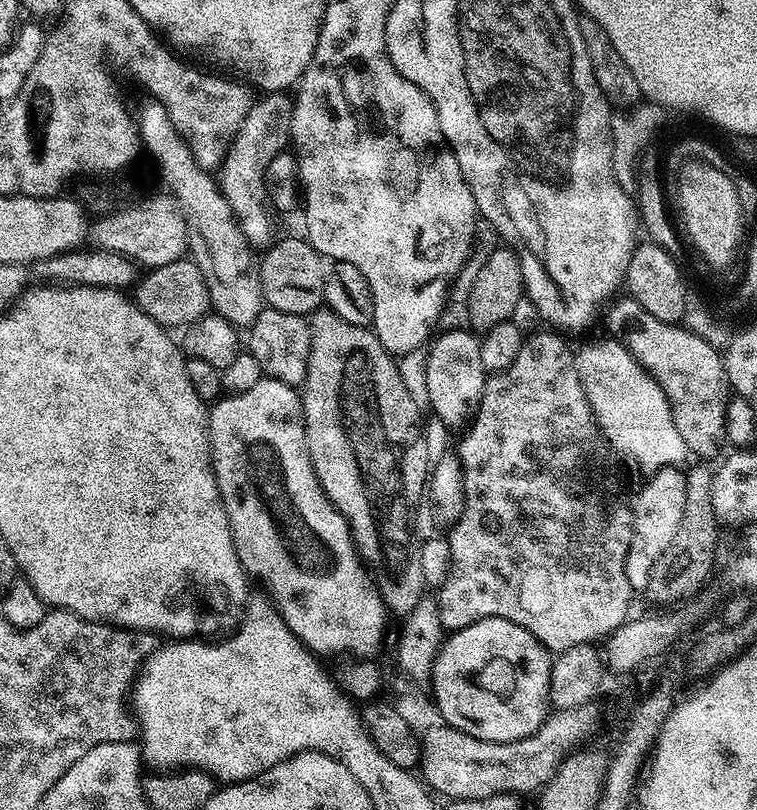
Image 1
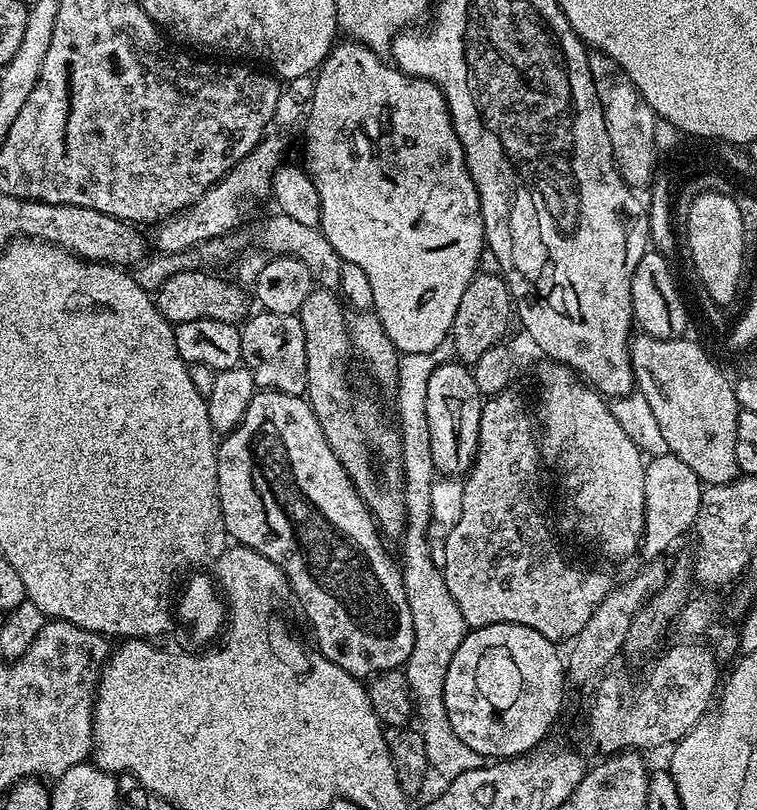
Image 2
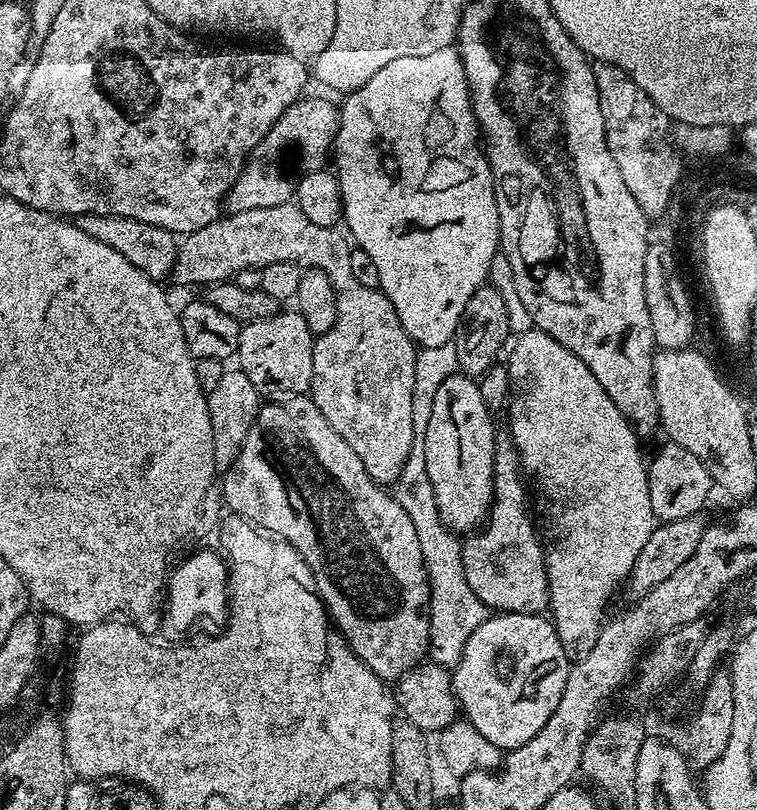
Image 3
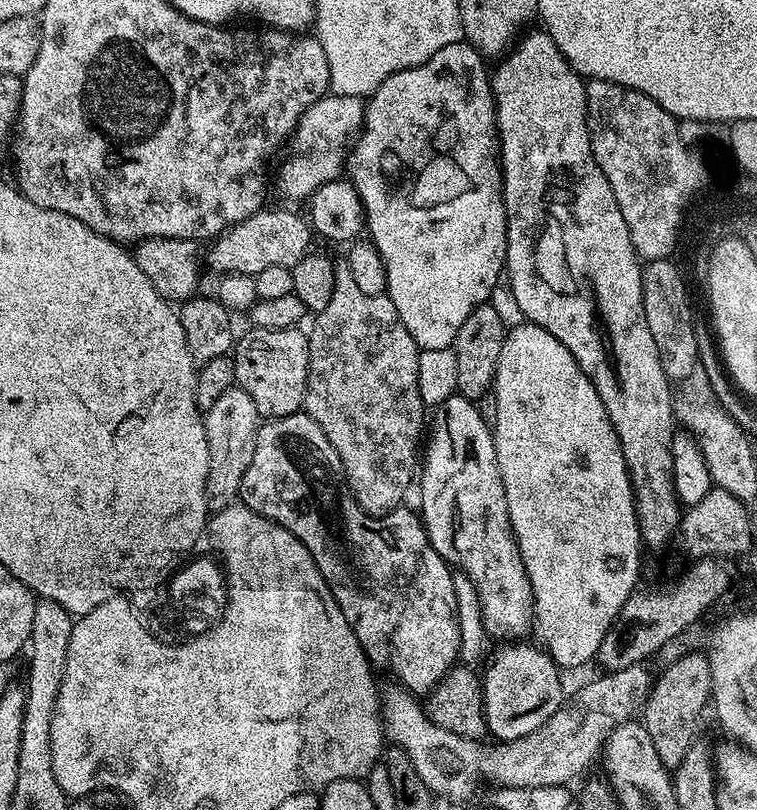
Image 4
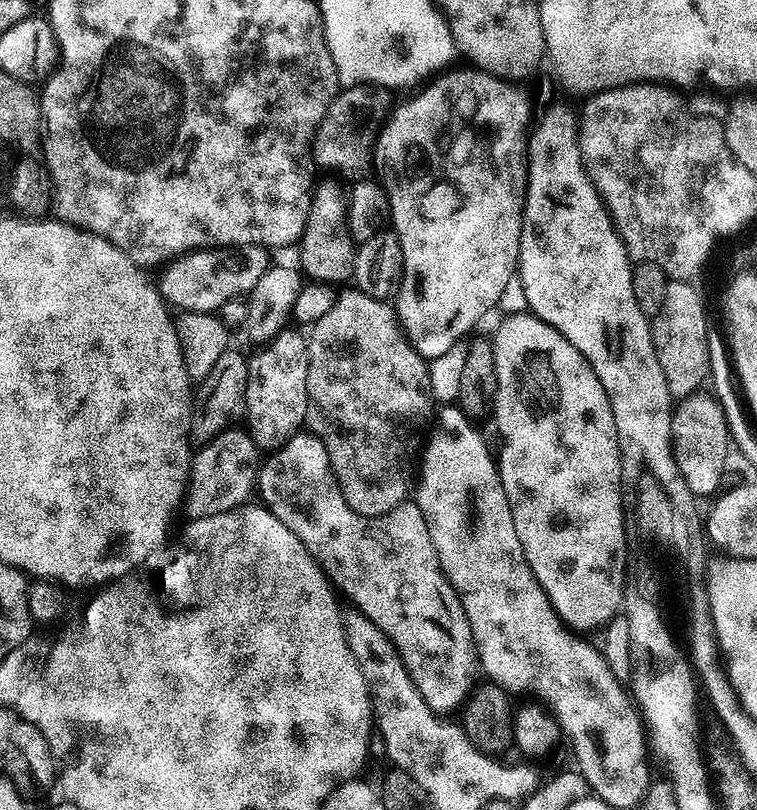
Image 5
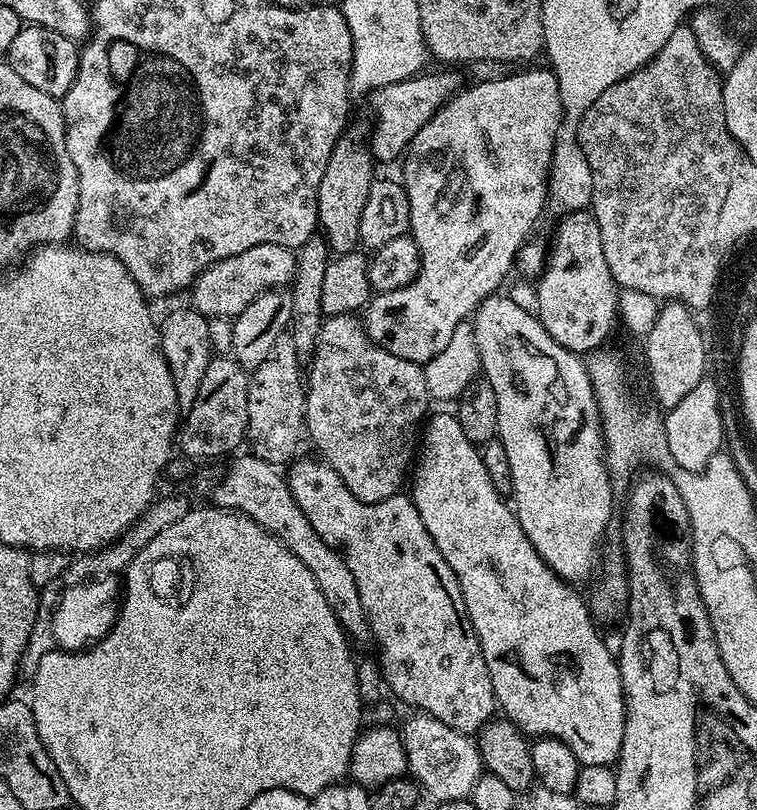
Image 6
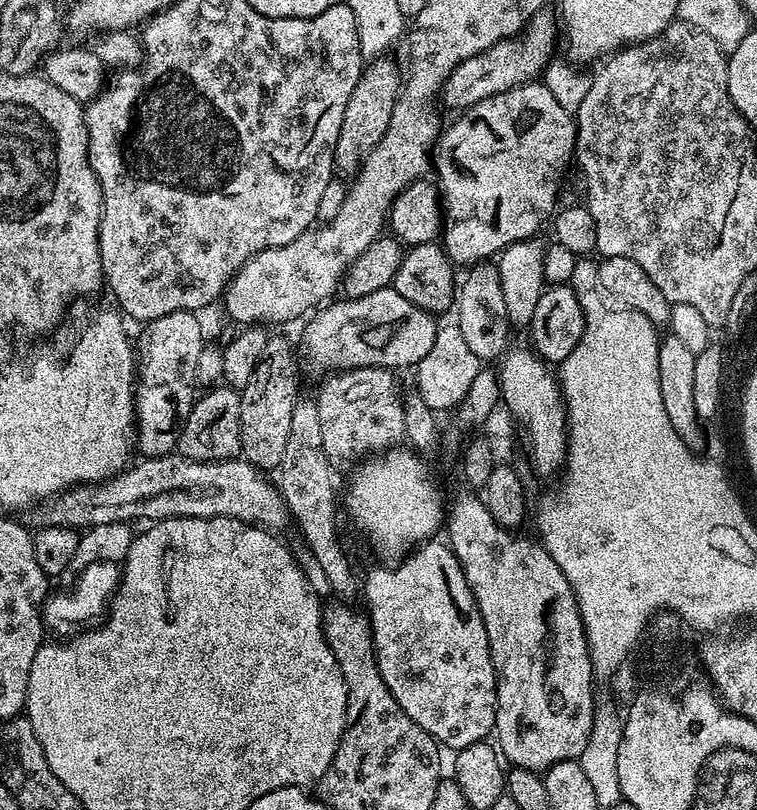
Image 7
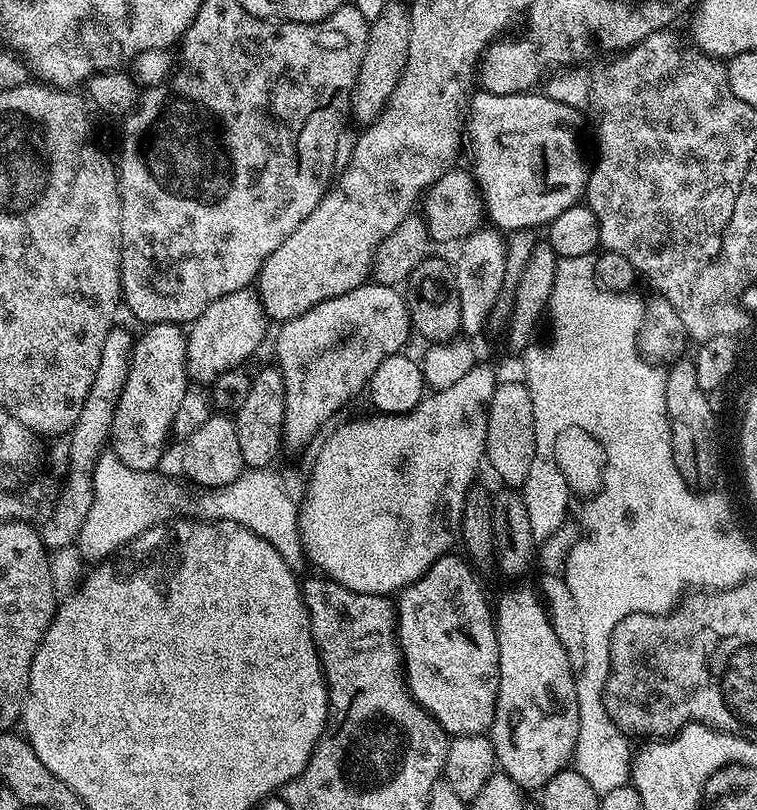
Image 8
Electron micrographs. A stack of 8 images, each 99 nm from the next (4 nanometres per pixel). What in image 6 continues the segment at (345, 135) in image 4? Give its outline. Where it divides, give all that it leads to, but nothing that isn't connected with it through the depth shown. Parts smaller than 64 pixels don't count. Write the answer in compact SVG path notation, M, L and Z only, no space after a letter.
M425 70L418 76L411 76L402 82L394 82L390 86L382 86L375 88L367 97L368 104L372 107L372 116L376 119L376 125L370 128L370 147L373 157L377 161L380 160L396 160L399 161L405 155L408 143L414 138L414 134L418 130L422 130L422 126L426 126L426 122L430 122L430 118L434 118L434 114L451 98L461 91L460 76L456 70L444 70L448 72L431 72Z

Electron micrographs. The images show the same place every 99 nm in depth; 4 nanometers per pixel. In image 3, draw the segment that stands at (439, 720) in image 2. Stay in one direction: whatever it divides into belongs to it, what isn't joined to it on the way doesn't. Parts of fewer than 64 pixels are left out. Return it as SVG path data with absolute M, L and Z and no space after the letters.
M449 342L437 348L425 348L417 355L414 370L414 400L410 415L414 418L414 434L418 438L412 443L413 454L394 485L396 505L405 512L406 518L414 528L420 554L424 560L424 573L428 575L426 656L435 667L445 670L455 669L456 663L466 650L466 644L470 642L470 636L486 619L484 605L470 590L470 586L466 586L464 567L460 558L461 541L440 522L434 490L430 486L430 474L426 474L424 441L420 439L426 426L430 426L430 410L434 410L434 394L438 394L438 388L442 386L442 382L446 382L446 378L457 375L457 372L455 343Z

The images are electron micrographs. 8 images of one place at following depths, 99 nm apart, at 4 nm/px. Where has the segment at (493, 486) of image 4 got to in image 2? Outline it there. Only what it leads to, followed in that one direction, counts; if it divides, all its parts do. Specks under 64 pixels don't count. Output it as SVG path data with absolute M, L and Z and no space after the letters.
M459 362L438 366L426 389L426 422L430 422L430 454L437 473L463 477L476 461L482 397L471 371Z

